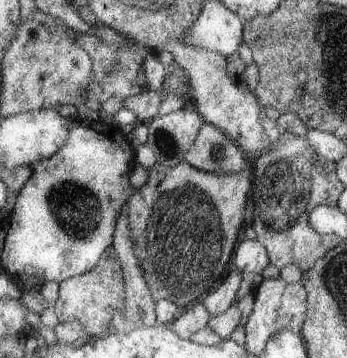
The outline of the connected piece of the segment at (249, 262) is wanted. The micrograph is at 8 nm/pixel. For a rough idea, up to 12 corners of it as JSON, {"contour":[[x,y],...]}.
{"contour":[[242,240],[234,266],[247,276],[262,275],[269,251],[256,240]]}

